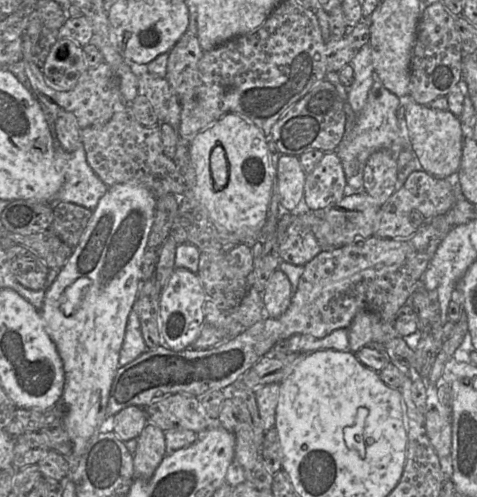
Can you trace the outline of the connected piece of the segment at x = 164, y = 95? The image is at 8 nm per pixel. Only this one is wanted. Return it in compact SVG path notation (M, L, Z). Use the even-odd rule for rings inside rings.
M127 63L138 77L139 95L150 101L161 123L170 124L178 132L181 105L167 78L152 75L146 65Z

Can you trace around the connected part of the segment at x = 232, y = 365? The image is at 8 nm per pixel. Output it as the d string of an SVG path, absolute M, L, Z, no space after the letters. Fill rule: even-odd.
M446 215L438 216L433 218L429 224L421 226L412 238L384 239L372 235L365 240L355 241L333 250L322 250L304 265L304 272L292 295L291 303L281 316L267 317L233 339L210 349L187 348L174 351L158 346L154 349L147 349L133 361L119 367L110 387L106 416L113 417L128 406L145 408L153 401L171 394L201 397L208 392L227 388L239 381L279 341L296 334L323 338L335 330L348 329L356 313L361 309L376 313L384 322L393 322L399 310L406 305L409 297L421 284L439 245L453 227L446 221Z

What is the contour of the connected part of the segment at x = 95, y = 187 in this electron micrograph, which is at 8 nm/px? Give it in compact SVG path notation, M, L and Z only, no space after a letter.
M55 138L55 161L63 177L55 201L75 203L93 211L109 186L88 164L82 142L75 151L68 152Z

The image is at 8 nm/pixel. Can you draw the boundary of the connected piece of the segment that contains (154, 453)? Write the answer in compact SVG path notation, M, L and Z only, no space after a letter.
M147 423L137 437L136 451L133 454L136 477L150 479L166 454L164 431Z

